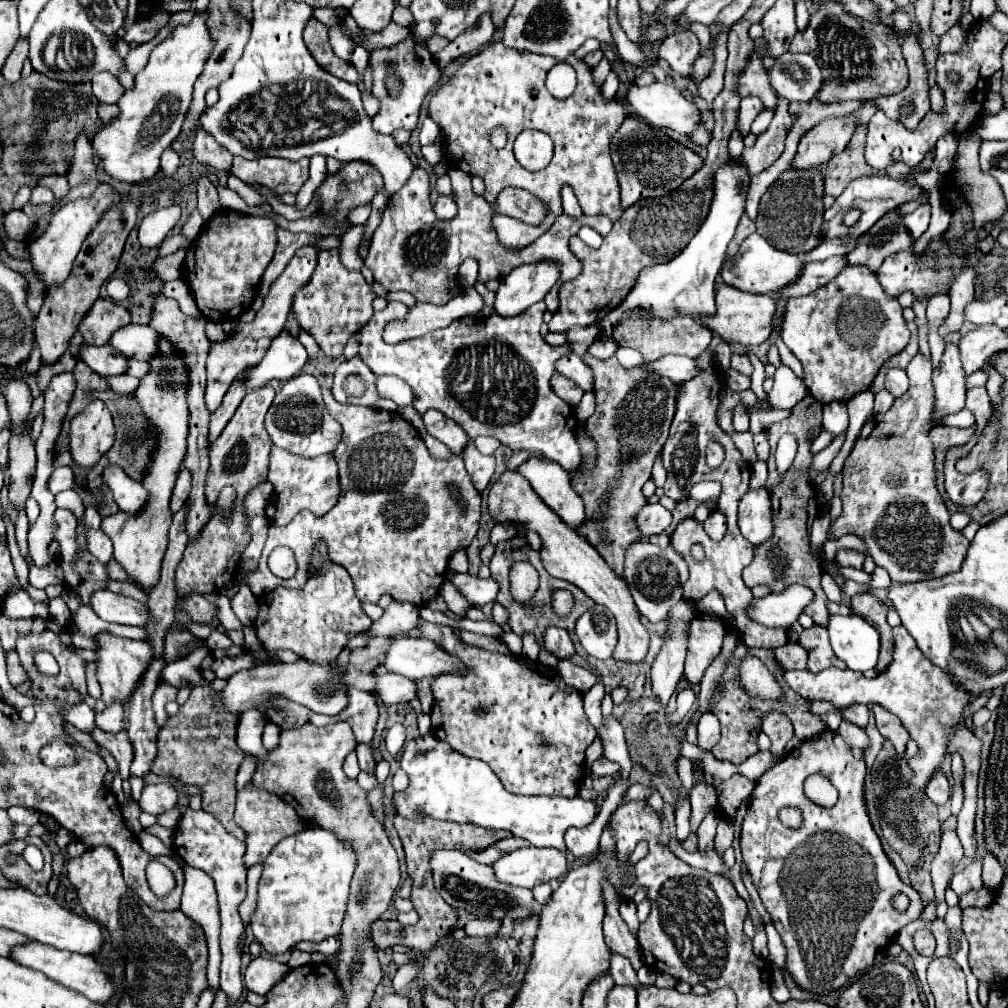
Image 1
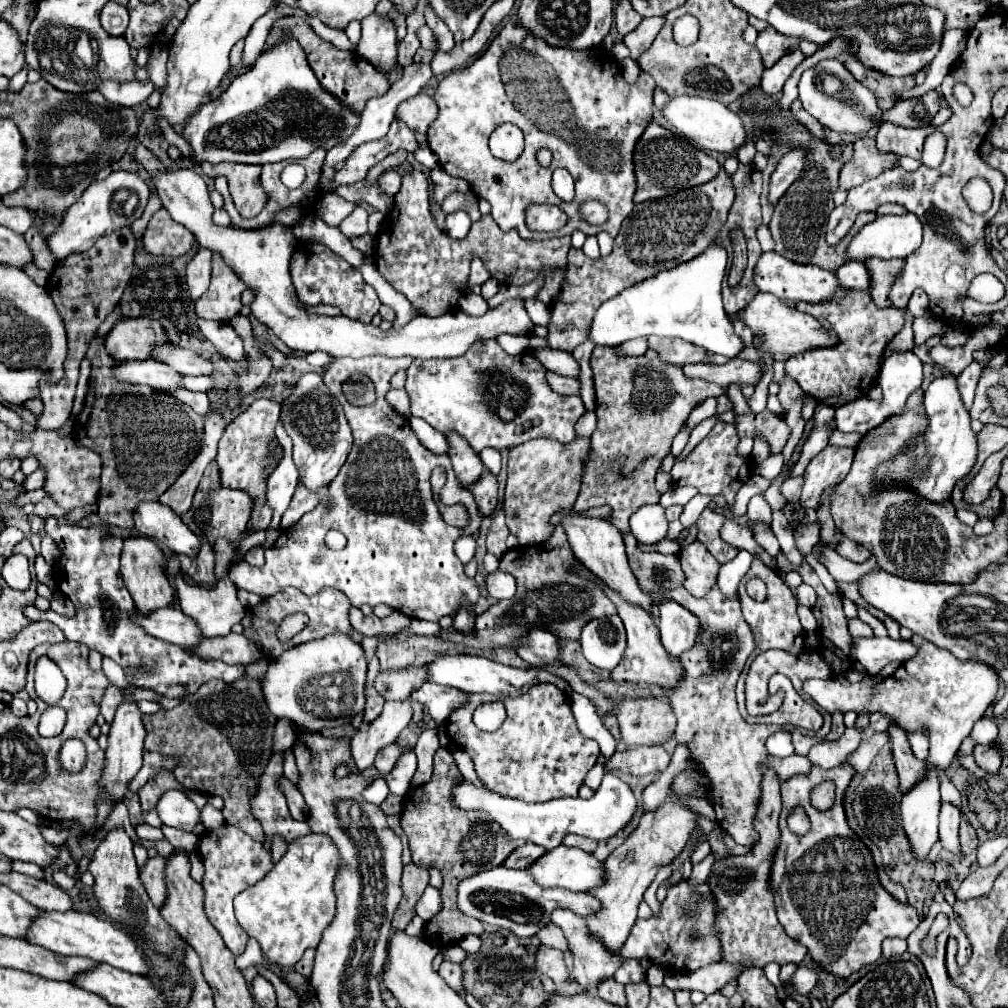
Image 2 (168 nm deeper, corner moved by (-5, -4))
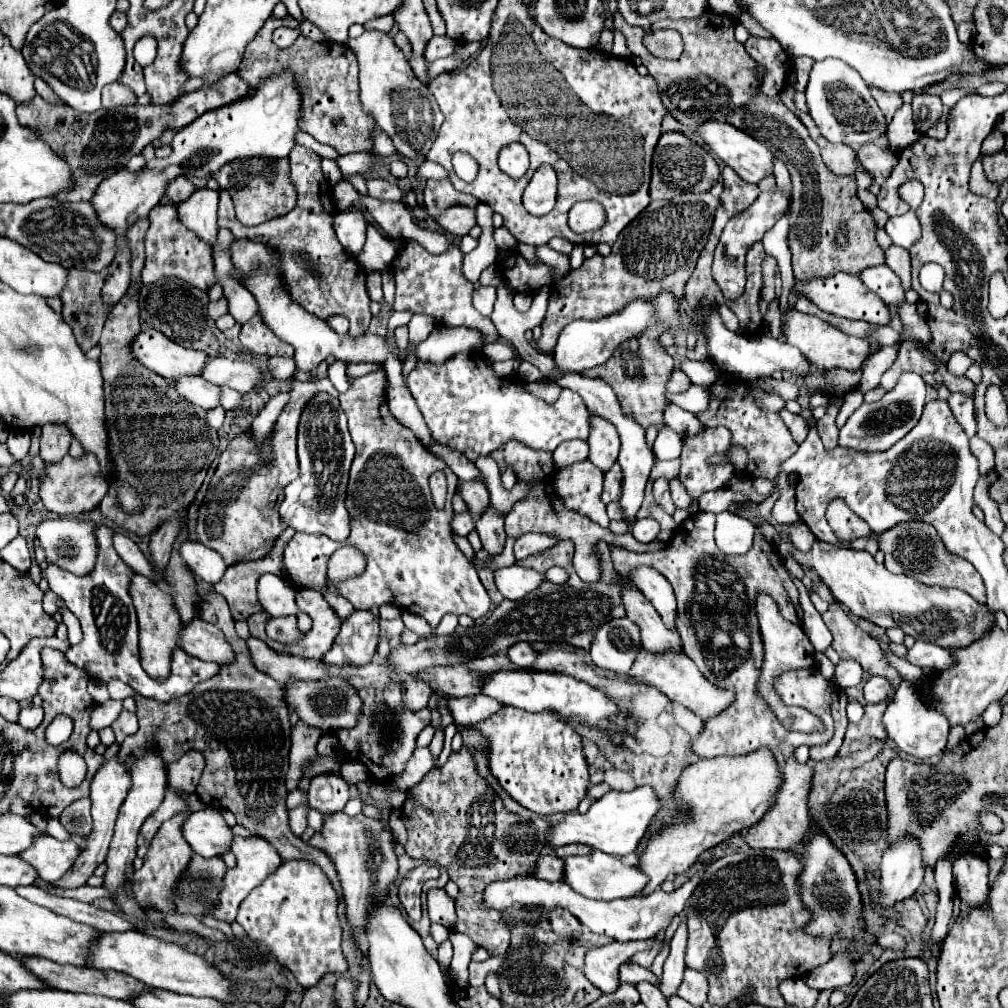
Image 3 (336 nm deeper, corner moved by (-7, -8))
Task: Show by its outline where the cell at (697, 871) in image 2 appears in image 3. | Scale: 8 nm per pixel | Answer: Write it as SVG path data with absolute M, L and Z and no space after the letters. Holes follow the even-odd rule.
M685 911L679 915L681 923L671 939L671 951L669 957L665 961L663 967L663 975L661 975L661 991L665 997L675 995L681 979L683 979L683 971L685 971L685 949L687 949L687 925L685 925Z

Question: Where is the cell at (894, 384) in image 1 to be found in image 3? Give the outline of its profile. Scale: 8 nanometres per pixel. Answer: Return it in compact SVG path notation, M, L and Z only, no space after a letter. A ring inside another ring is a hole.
M901 373L897 385L883 395L883 399L867 405L863 403L843 425L839 433L841 447L853 447L859 451L887 451L897 439L905 437L919 421L925 405L925 381L917 373Z

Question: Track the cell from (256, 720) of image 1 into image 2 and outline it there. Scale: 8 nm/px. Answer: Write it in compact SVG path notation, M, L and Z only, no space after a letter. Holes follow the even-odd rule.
M285 777L279 781L279 787L283 789L283 793L285 793L285 797L287 797L291 817L293 817L293 819L299 819L299 821L305 821L305 817L307 817L307 805L305 805L303 795L299 793L299 789L293 787L293 783L289 783Z

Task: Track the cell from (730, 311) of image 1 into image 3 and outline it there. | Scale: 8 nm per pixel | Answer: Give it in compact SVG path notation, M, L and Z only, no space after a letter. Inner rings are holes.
M789 307L783 313L783 337L789 345L801 349L801 353L805 355L805 359L817 367L817 369L831 369L831 367L841 367L841 369L859 369L863 365L863 361L869 355L869 341L867 339L859 339L859 337L851 337L841 333L839 329L827 325L825 321L821 321L819 317L813 315L803 315L797 309Z

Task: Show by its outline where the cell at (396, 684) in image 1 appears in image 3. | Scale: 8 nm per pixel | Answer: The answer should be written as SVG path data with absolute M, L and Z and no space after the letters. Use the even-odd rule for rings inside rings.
M487 695L445 697L445 703L447 703L447 709L449 709L455 725L459 725L459 727L483 721L501 709L501 703L489 699Z

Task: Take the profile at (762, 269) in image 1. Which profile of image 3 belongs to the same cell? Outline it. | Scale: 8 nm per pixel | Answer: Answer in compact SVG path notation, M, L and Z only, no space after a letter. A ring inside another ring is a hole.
M837 273L833 277L819 277L819 279L809 279L809 281L795 279L791 293L795 293L797 297L807 297L819 309L823 309L827 313L833 313L837 317L863 319L863 321L871 321L871 323L879 323L879 325L889 323L889 311L885 309L885 303L875 293L867 291L865 285L857 279L857 275Z

